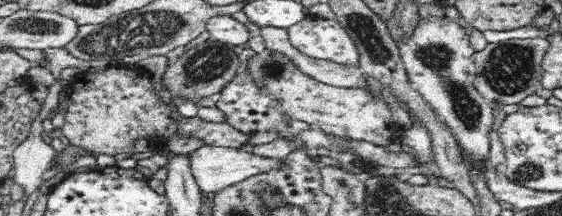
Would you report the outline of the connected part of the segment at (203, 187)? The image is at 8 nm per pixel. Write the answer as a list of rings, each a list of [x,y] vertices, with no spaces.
[[[204,146],[190,154],[189,164],[200,191],[204,195],[213,196],[221,189],[234,185],[239,181],[252,178],[259,173],[266,173],[272,168],[278,169],[280,166],[283,166],[283,159],[260,157],[243,148]]]

